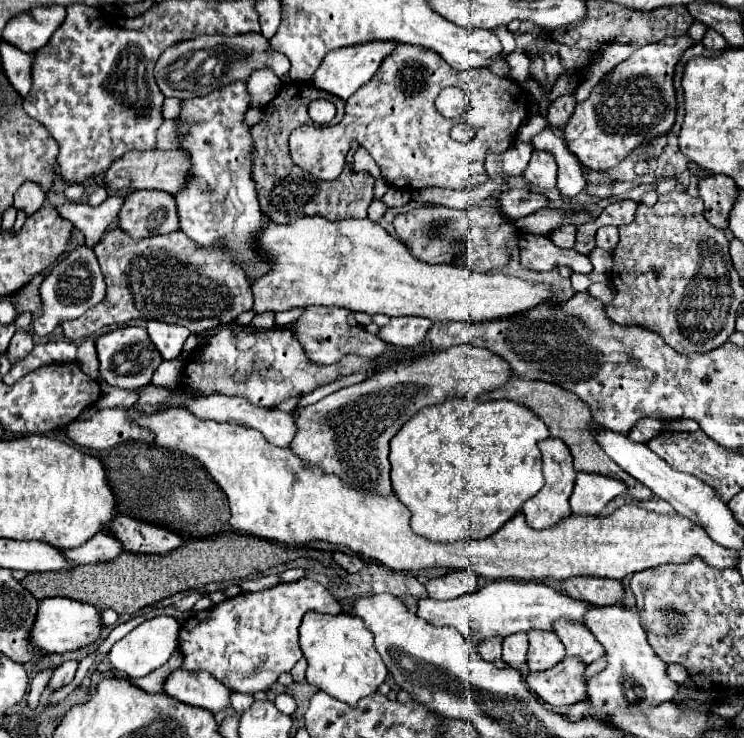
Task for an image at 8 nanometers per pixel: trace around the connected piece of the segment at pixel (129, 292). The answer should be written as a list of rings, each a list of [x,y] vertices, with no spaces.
[[[113,228],[97,242],[95,254],[121,254],[121,276],[113,278],[107,272],[113,262],[101,260],[107,282],[105,300],[89,308],[81,318],[61,324],[67,340],[85,340],[103,328],[121,328],[135,318],[181,324],[199,334],[231,324],[239,314],[253,308],[253,294],[245,274],[225,254],[197,246],[181,230],[135,240],[121,228]]]

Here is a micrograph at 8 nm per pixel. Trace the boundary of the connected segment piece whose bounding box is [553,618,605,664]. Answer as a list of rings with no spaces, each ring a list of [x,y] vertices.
[[[561,618],[561,620],[555,620],[553,632],[565,644],[567,656],[577,656],[585,664],[591,664],[591,662],[599,660],[601,656],[605,656],[601,644],[595,640],[595,636],[589,632],[589,628],[585,628],[585,624],[575,624],[575,622]]]

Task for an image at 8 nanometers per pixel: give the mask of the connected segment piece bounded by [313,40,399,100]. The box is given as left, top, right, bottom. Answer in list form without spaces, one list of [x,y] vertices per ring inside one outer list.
[[[365,42],[365,44],[355,44],[355,46],[343,46],[337,48],[333,52],[329,52],[325,56],[325,60],[321,62],[321,68],[315,72],[313,76],[313,84],[325,92],[331,92],[343,100],[347,100],[355,90],[359,90],[365,82],[369,82],[373,78],[373,74],[377,72],[379,64],[397,48],[399,42]]]

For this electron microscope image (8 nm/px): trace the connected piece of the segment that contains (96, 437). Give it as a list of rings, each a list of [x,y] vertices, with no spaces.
[[[125,408],[99,410],[89,420],[75,420],[67,428],[67,436],[79,446],[95,450],[111,448],[123,440],[153,442],[153,434],[149,430],[143,430],[137,424],[129,422]]]

